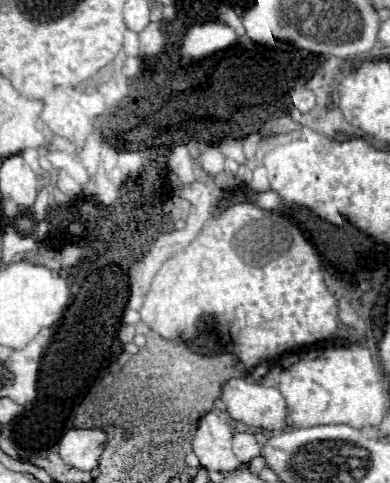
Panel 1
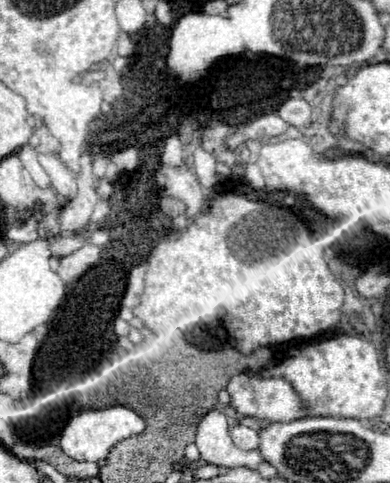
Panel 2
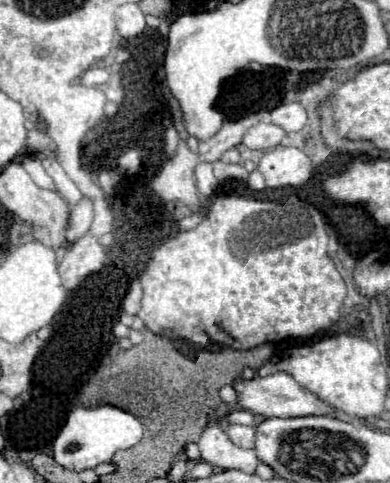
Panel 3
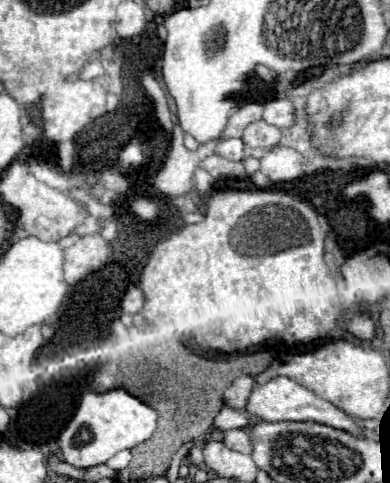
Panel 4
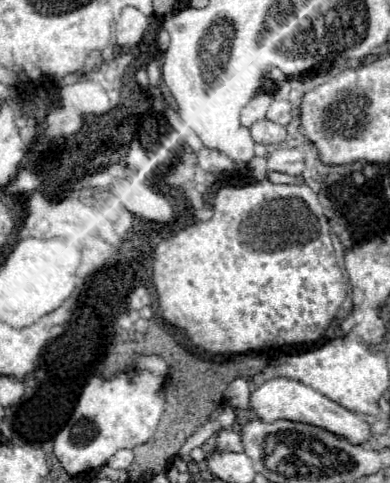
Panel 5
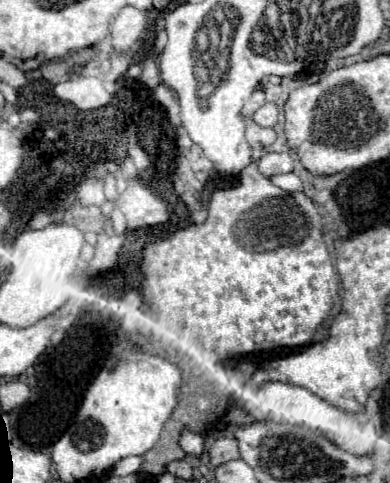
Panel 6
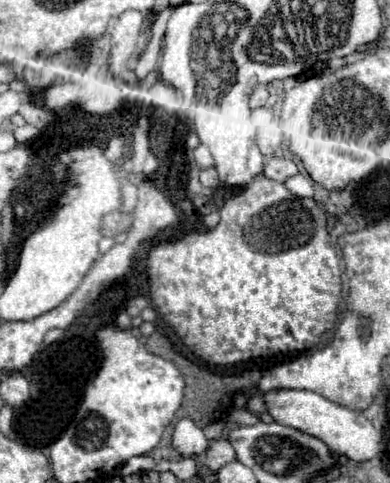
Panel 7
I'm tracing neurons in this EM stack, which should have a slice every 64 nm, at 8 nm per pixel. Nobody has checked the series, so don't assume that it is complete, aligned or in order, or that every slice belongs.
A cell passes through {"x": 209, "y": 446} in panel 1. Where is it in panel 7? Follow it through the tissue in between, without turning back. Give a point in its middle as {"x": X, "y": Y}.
{"x": 240, "y": 482}

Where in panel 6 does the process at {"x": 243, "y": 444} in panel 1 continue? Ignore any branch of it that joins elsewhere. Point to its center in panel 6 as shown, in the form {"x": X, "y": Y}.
{"x": 226, "y": 449}

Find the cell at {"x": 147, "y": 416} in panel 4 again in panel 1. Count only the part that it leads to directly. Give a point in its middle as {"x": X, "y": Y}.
{"x": 82, "y": 448}

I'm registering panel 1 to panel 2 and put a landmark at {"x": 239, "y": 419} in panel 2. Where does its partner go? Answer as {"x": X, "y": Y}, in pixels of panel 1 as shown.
{"x": 238, "y": 428}

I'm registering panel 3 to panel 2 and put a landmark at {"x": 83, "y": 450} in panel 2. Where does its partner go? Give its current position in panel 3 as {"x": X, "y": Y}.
{"x": 75, "y": 457}

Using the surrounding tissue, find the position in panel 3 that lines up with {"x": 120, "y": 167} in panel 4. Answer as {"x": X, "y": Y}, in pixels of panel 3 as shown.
{"x": 120, "y": 171}

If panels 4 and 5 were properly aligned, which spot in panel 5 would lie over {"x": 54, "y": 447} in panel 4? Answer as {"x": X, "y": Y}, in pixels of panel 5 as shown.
{"x": 53, "y": 445}

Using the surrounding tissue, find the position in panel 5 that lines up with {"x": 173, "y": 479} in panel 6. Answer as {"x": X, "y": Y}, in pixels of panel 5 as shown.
{"x": 171, "y": 474}

